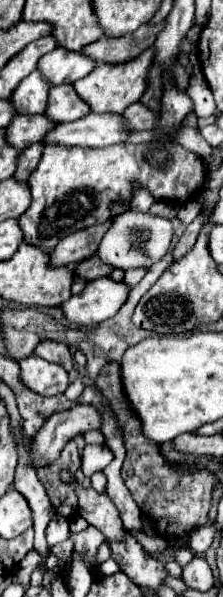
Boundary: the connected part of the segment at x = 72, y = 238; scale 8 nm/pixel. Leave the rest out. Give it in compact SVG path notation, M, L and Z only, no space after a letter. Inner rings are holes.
M114 215L110 217L110 221L104 221L102 225L92 225L90 229L80 229L78 233L64 237L56 245L56 249L50 253L50 263L54 267L56 265L72 267L72 265L92 257L98 251L98 245L102 241L102 237L106 235L106 229L110 229L112 223L114 223Z

